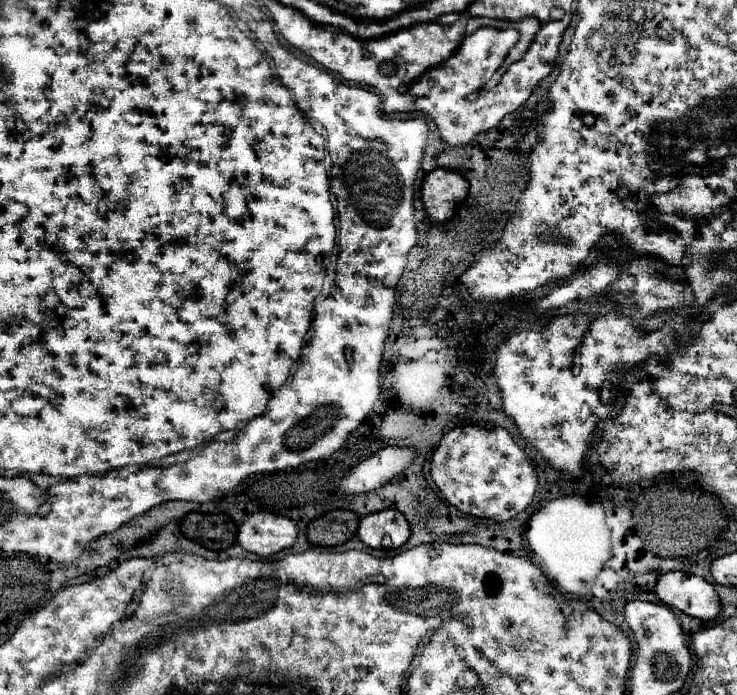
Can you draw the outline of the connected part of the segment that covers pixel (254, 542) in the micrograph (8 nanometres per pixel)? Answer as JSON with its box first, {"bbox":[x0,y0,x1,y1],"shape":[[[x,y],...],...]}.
{"bbox":[237,511,297,557],"shape":[[[265,511],[249,515],[241,523],[237,535],[239,545],[245,551],[255,553],[259,557],[269,557],[283,549],[289,549],[295,543],[295,539],[297,527],[291,519],[271,515]]]}

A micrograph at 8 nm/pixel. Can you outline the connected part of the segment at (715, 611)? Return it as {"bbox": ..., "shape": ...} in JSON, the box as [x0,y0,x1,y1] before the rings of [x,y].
{"bbox":[655,573,721,621],"shape":[[[663,573],[655,583],[655,595],[661,603],[703,621],[721,613],[721,603],[713,585],[697,575]]]}

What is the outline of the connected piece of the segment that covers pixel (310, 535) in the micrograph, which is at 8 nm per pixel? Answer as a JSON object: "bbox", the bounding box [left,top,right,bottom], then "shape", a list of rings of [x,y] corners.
{"bbox":[307,509,359,547],"shape":[[[337,509],[319,519],[313,519],[307,525],[307,539],[313,545],[333,547],[345,543],[351,535],[355,535],[359,525],[359,517],[353,511]]]}

